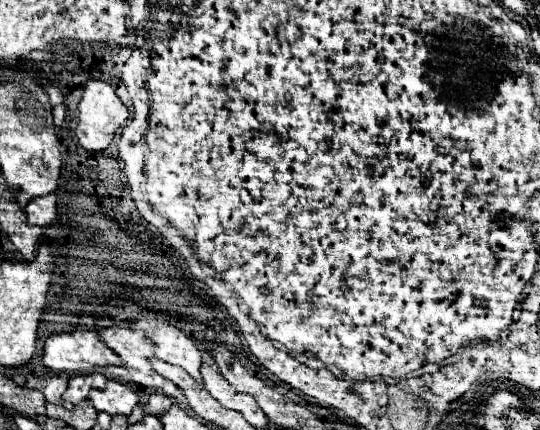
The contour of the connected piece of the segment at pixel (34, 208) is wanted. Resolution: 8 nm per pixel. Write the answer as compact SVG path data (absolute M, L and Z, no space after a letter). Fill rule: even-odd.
M47 194L41 198L31 200L25 206L25 214L27 214L27 224L29 226L47 226L55 220L57 216L57 206L55 206L55 194Z

